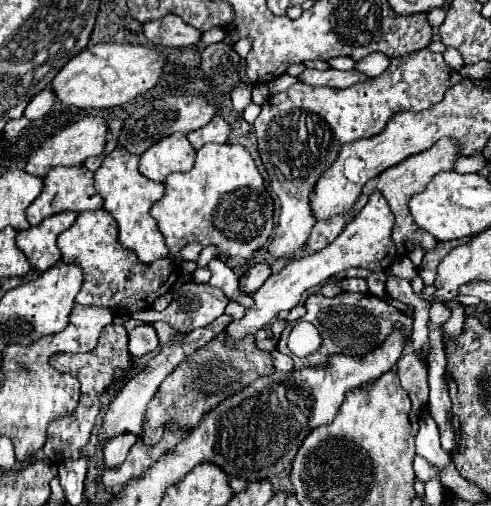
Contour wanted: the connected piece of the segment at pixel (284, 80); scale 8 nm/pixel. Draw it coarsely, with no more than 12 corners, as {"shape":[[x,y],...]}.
{"shape":[[283,74],[281,78],[267,84],[269,94],[283,92],[297,78]]}

